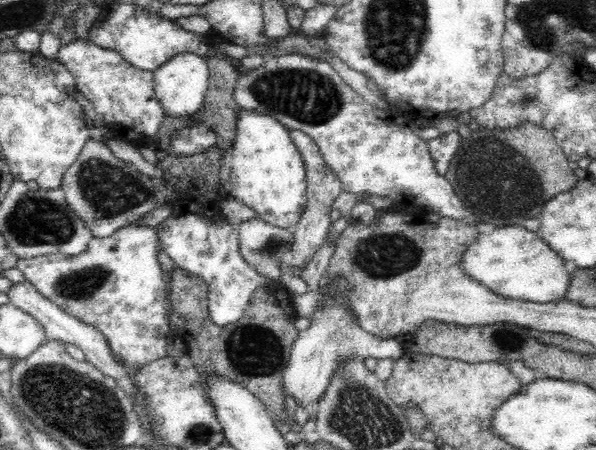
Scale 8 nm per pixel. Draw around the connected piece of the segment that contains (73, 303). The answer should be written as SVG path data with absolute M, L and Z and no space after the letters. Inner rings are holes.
M123 226L107 238L93 238L85 252L77 256L65 254L47 254L21 258L16 268L21 270L27 282L30 282L47 300L56 304L81 322L94 326L107 339L111 353L125 366L143 368L149 362L155 362L167 355L167 344L172 338L169 324L169 310L173 308L165 297L165 282L161 264L157 259L157 249L163 249L156 226Z

